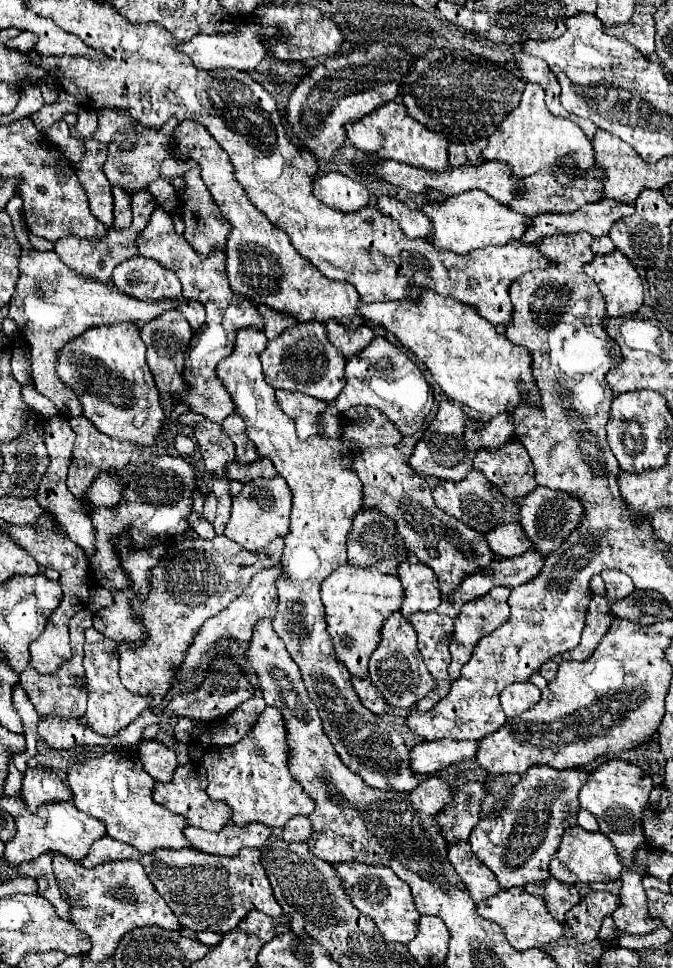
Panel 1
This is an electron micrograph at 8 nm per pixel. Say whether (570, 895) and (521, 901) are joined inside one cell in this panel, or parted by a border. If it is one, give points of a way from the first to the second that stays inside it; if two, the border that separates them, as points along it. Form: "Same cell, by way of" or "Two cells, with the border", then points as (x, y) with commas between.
Two cells, with the border (538, 894), (543, 897), (545, 904), (548, 905), (549, 912), (551, 912), (551, 914), (555, 917), (555, 920), (560, 920), (564, 922)

